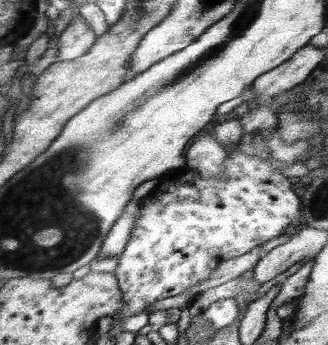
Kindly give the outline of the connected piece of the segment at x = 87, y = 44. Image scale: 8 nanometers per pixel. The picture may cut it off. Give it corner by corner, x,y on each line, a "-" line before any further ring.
76,16
62,31
57,47
56,62
76,59
84,55
97,42
97,36
90,27
84,22
84,19

